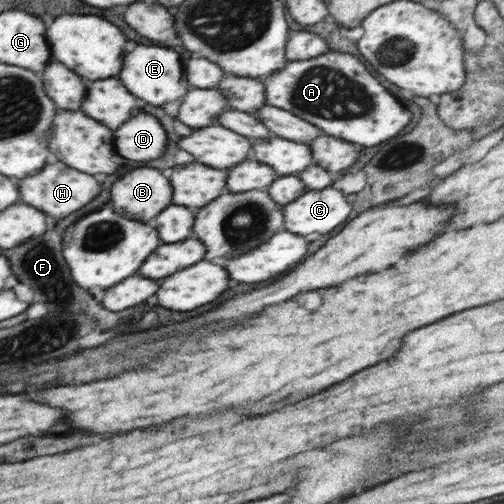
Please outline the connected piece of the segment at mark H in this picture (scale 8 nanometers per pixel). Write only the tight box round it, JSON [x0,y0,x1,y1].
[18,162,100,218]

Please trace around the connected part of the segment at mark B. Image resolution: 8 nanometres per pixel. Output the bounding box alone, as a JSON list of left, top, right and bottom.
[112,168,172,223]

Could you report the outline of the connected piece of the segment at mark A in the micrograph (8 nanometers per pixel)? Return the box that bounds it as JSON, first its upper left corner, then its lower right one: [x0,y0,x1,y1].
[263,51,412,148]

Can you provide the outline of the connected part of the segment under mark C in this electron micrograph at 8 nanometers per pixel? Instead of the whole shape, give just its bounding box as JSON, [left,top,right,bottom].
[283,187,353,234]

